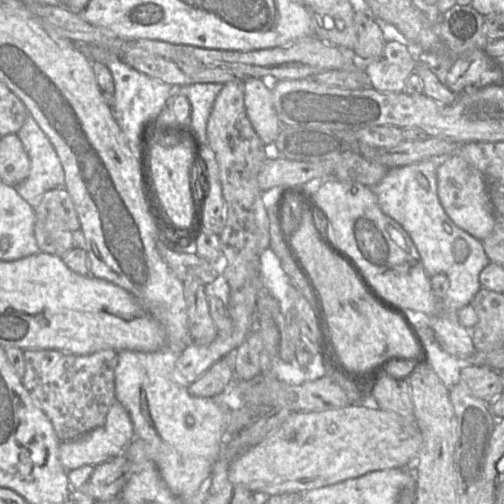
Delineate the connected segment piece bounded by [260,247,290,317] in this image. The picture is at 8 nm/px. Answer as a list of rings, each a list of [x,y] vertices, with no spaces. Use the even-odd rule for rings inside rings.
[[[270,247],[264,249],[260,254],[260,285],[265,287],[277,300],[285,317],[290,279],[282,269],[279,258]]]

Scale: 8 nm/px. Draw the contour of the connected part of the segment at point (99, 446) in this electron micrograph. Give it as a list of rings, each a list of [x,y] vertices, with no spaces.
[[[115,399],[102,426],[77,439],[60,443],[60,462],[67,472],[84,465],[99,465],[119,455],[134,438],[133,423],[130,415],[124,406]]]

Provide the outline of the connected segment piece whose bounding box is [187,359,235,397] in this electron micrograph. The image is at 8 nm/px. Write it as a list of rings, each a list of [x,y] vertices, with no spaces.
[[[225,360],[217,361],[187,389],[195,397],[215,397],[235,379],[233,367]]]

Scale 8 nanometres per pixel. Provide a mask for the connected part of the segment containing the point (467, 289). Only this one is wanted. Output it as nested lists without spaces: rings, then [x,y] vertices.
[[[426,159],[410,165],[389,168],[384,178],[372,189],[381,210],[398,222],[409,234],[418,250],[428,276],[432,277],[444,273],[449,278],[449,289],[445,296],[439,299],[437,313],[423,319],[422,322],[432,329],[435,340],[445,352],[459,360],[469,360],[475,353],[475,346],[473,345],[470,330],[459,323],[457,313],[464,306],[471,304],[474,296],[481,289],[479,274],[491,261],[485,253],[482,241],[459,228],[446,214],[441,205],[437,193],[437,168],[440,161],[441,159]]]

